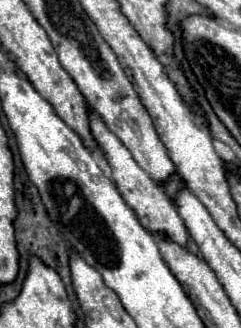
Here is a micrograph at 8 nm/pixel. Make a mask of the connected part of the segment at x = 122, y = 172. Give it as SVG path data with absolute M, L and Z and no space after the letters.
M88 107L88 113L90 113L90 133L94 137L94 141L98 143L98 147L102 149L108 165L112 167L112 179L120 191L120 195L124 197L124 201L134 209L134 213L138 215L140 223L152 231L152 233L158 233L158 235L166 235L170 241L176 241L180 245L186 245L188 243L188 231L184 227L184 221L180 219L174 203L168 199L168 195L164 193L164 189L150 179L150 175L138 167L138 163L132 159L132 153L124 147L124 143L104 125L102 117Z

